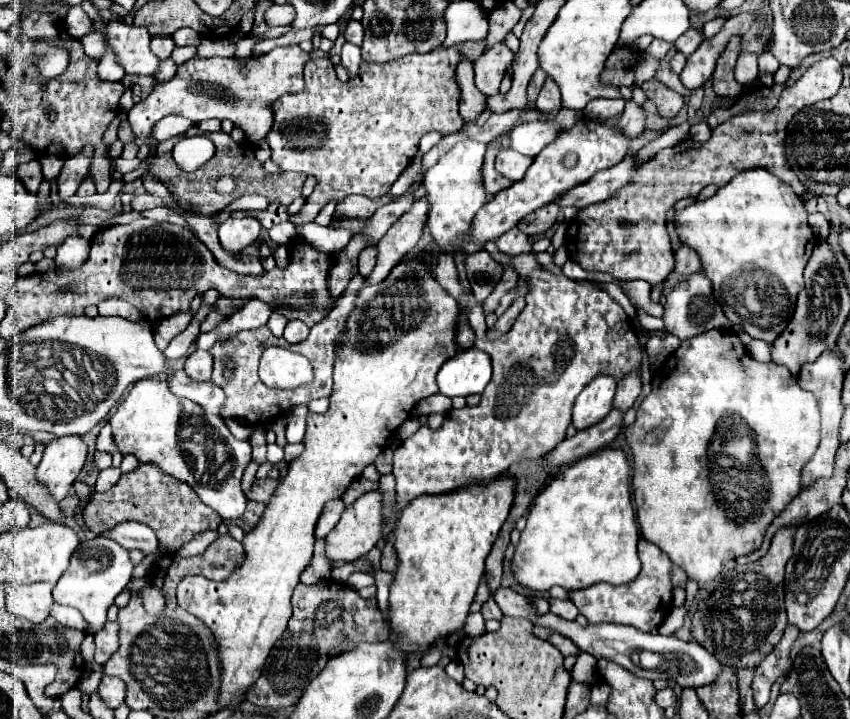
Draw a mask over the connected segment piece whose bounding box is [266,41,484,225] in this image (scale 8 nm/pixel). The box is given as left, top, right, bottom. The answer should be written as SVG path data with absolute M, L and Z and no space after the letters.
M466 41L454 47L436 47L426 55L406 55L388 63L362 63L360 75L350 81L340 81L330 59L310 59L304 66L306 87L302 93L284 95L272 103L274 125L266 135L272 151L272 161L282 171L302 171L316 177L316 187L306 199L306 205L292 219L294 225L304 225L316 219L318 211L332 199L344 199L350 193L366 197L382 197L392 183L410 165L418 151L418 141L428 131L442 135L456 133L462 127L458 113L460 91L456 87L456 65L462 57L476 61L484 51L484 41Z

